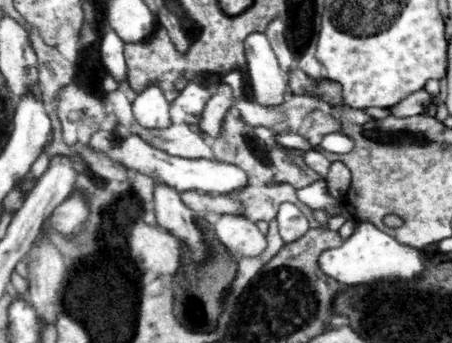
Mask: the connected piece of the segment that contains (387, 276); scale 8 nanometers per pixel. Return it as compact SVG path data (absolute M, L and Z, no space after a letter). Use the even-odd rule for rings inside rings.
M358 221L352 237L348 237L338 249L324 251L318 259L318 263L320 263L320 269L328 277L336 279L342 285L354 287L354 285L378 283L378 279L390 281L390 283L394 283L394 281L414 283L422 277L422 271L426 267L426 257L424 257L424 253L420 253L420 249L394 241L394 237L380 231L372 223Z

